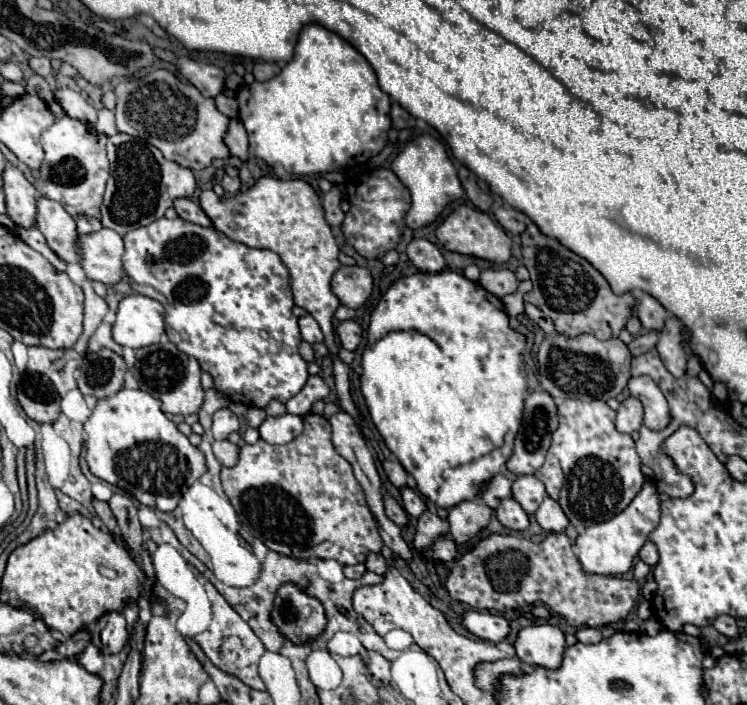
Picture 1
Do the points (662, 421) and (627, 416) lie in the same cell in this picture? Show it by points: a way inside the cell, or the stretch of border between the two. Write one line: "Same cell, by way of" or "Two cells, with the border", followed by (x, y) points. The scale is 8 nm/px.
Two cells, with the border (628, 395), (636, 397), (636, 399), (639, 399), (642, 402), (644, 410), (643, 424)

